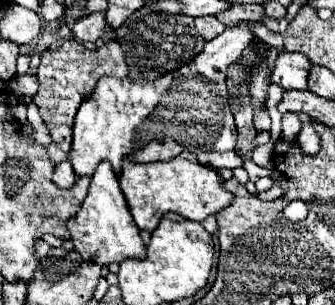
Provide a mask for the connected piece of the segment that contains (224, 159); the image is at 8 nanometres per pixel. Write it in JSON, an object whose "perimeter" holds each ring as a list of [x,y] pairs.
{"perimeter":[[[202,152],[198,154],[198,162],[214,170],[220,170],[220,168],[232,170],[232,168],[242,166],[242,158],[236,152]]]}

